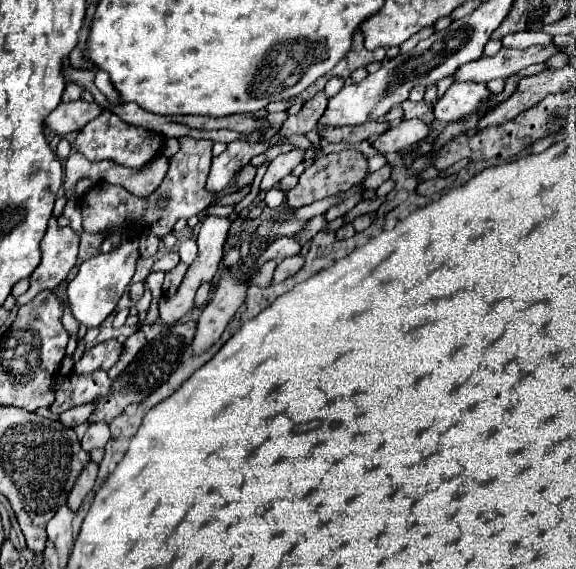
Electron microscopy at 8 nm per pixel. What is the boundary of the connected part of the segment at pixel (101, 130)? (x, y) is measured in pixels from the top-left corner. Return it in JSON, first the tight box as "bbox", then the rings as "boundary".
{"bbox":[75,110,165,168],"boundary":[[[103,110],[103,114],[99,114],[95,120],[91,120],[85,128],[79,130],[77,140],[75,140],[75,148],[91,162],[101,162],[101,160],[111,160],[117,162],[121,166],[127,168],[143,168],[145,164],[149,164],[155,156],[161,154],[165,146],[165,138],[159,132],[149,132],[145,128],[137,128],[131,124],[125,124],[117,114]]]}

